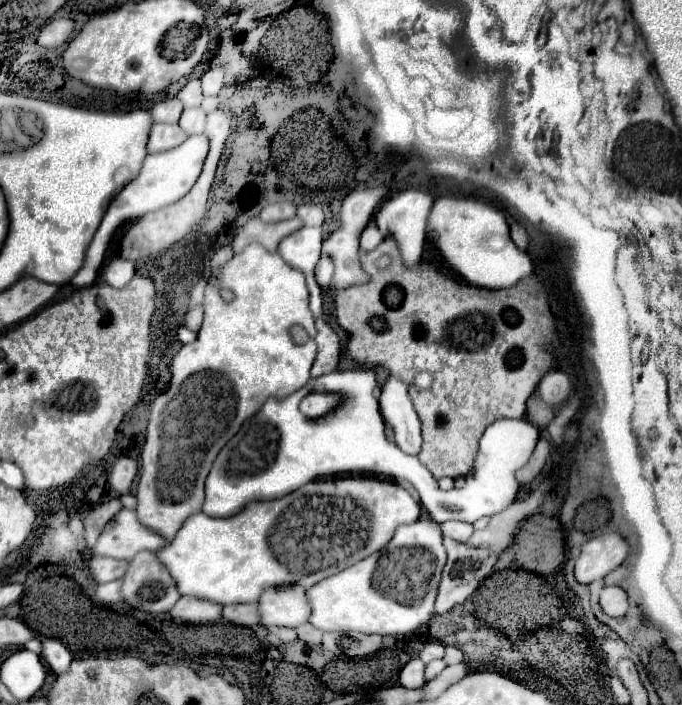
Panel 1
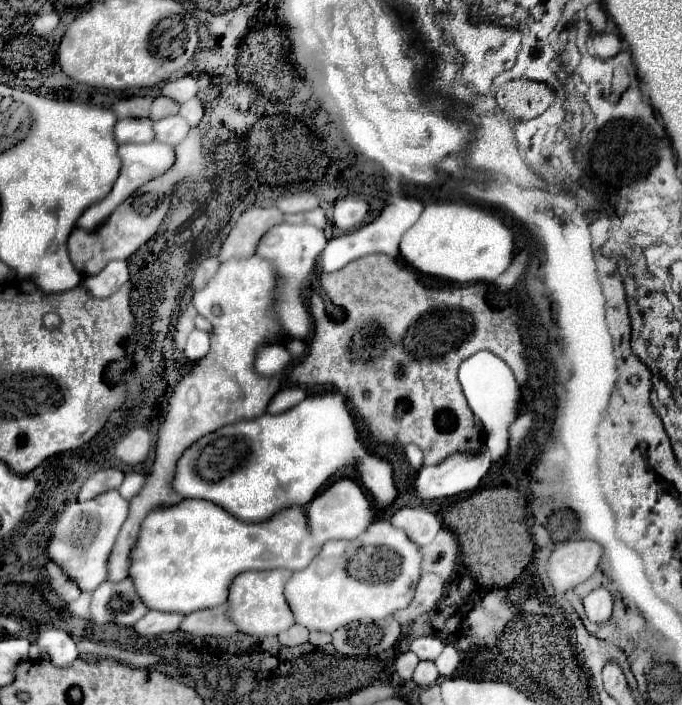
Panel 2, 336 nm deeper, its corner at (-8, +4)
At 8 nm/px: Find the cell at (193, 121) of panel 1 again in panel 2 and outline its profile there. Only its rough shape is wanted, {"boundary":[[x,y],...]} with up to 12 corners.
{"boundary":[[181,115],[155,121],[155,139],[177,145],[189,133]]}

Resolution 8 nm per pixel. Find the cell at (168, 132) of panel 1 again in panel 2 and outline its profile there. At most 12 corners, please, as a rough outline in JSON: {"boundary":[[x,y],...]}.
{"boundary":[[119,119],[115,141],[153,141],[151,119]]}

